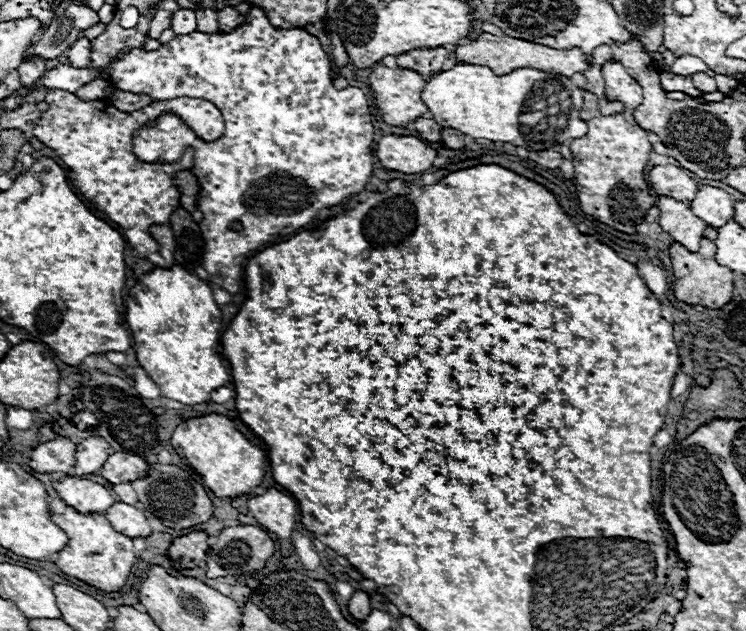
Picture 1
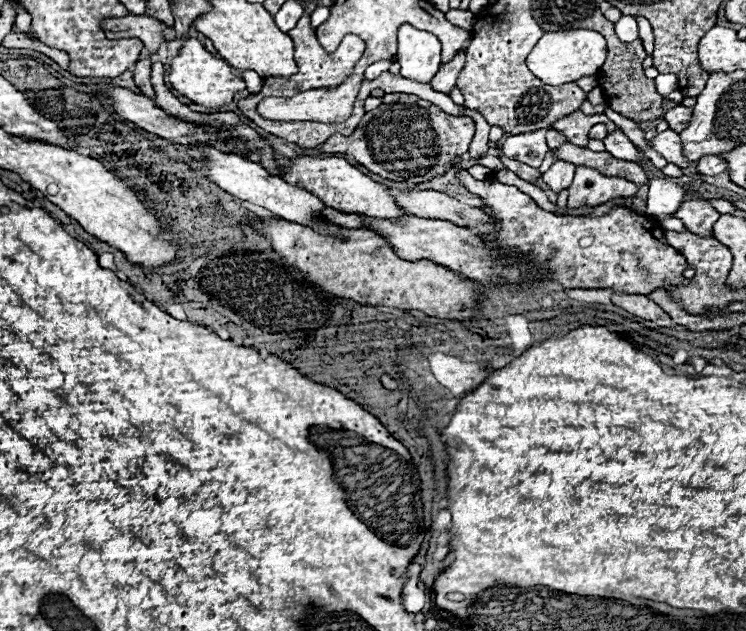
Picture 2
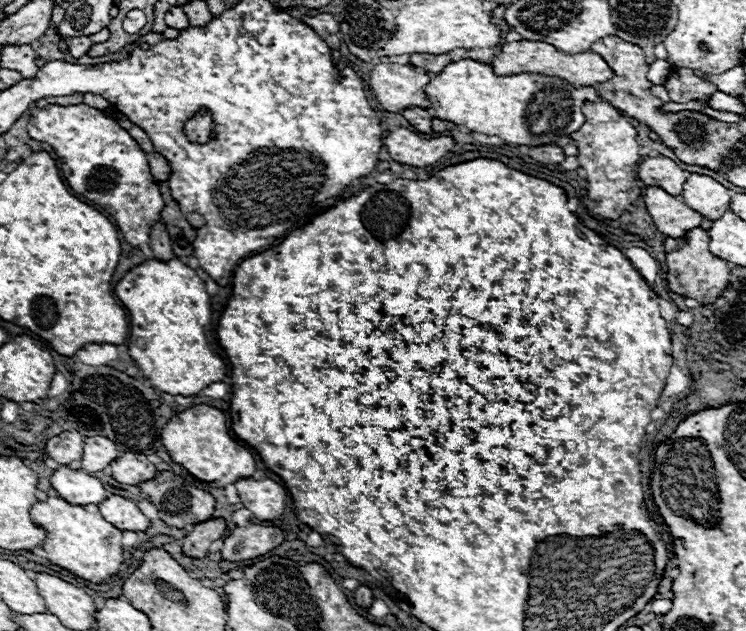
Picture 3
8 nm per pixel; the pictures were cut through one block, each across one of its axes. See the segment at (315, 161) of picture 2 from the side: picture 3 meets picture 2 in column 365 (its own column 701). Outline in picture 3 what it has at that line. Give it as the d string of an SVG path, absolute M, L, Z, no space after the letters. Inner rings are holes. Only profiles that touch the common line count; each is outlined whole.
M690 174L686 178L682 200L708 220L718 220L730 208L728 188L704 174Z

